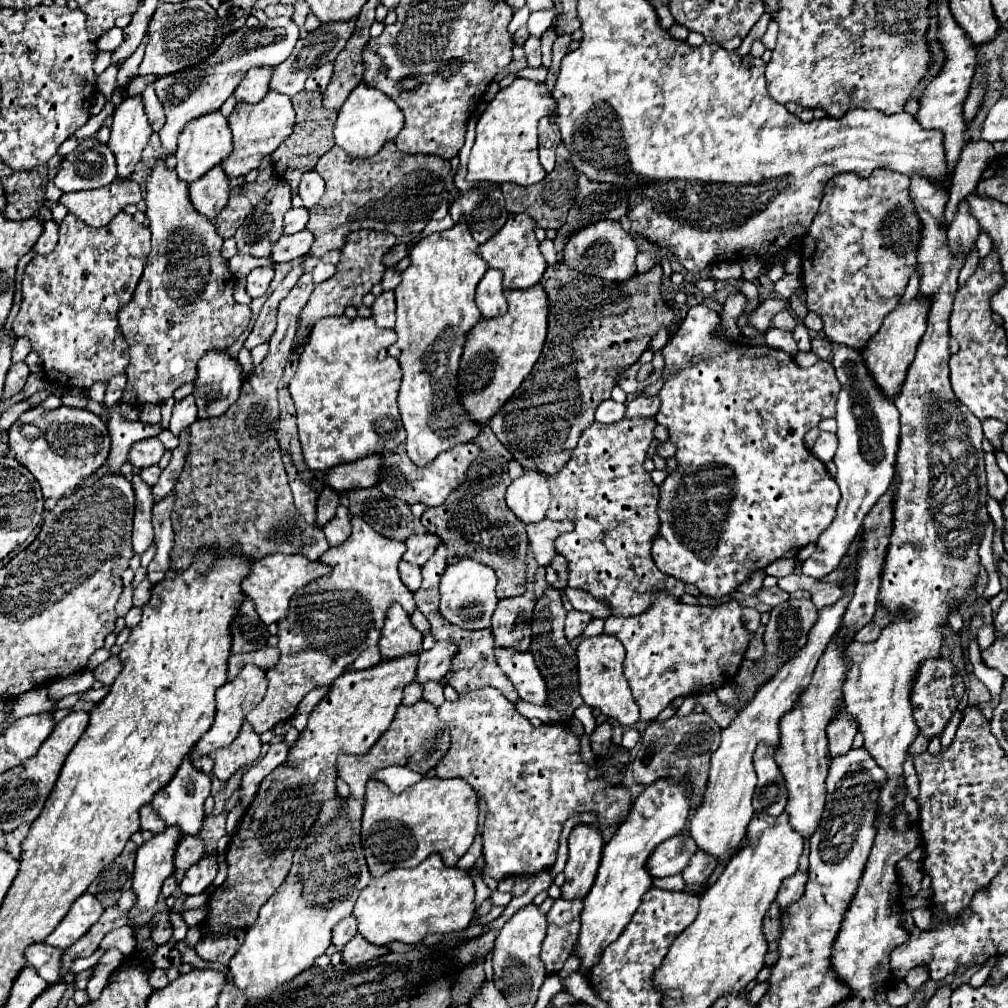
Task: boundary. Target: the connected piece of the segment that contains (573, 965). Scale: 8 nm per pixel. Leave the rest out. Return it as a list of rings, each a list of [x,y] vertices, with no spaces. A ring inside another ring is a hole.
[[[572,953],[565,962],[561,971],[558,972],[558,975],[562,981],[562,991],[567,992],[567,988],[563,980],[572,972],[579,971],[579,969],[580,959],[577,957],[577,955],[575,955],[575,953]]]

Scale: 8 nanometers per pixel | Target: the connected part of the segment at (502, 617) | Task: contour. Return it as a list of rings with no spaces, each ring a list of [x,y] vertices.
[[[527,597],[501,599],[491,625],[495,643],[503,647],[527,651],[531,643],[533,609],[535,609],[535,599],[527,599]]]

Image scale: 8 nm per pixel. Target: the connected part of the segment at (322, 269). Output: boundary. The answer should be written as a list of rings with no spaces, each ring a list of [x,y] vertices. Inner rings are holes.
[[[319,263],[319,265],[313,269],[313,279],[315,279],[315,283],[323,283],[323,281],[327,281],[333,273],[335,273],[335,265],[331,265],[331,263]]]

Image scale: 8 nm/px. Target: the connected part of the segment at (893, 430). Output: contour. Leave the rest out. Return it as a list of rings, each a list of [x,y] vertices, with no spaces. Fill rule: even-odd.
[[[839,347],[833,355],[833,367],[841,383],[835,417],[839,423],[839,447],[833,457],[837,465],[835,481],[841,489],[841,501],[831,527],[821,533],[815,553],[803,563],[803,575],[809,575],[813,579],[823,579],[839,567],[843,555],[863,525],[865,513],[889,489],[895,477],[895,455],[899,449],[899,411],[895,403],[885,399],[877,389],[861,359],[861,353],[851,347]]]

